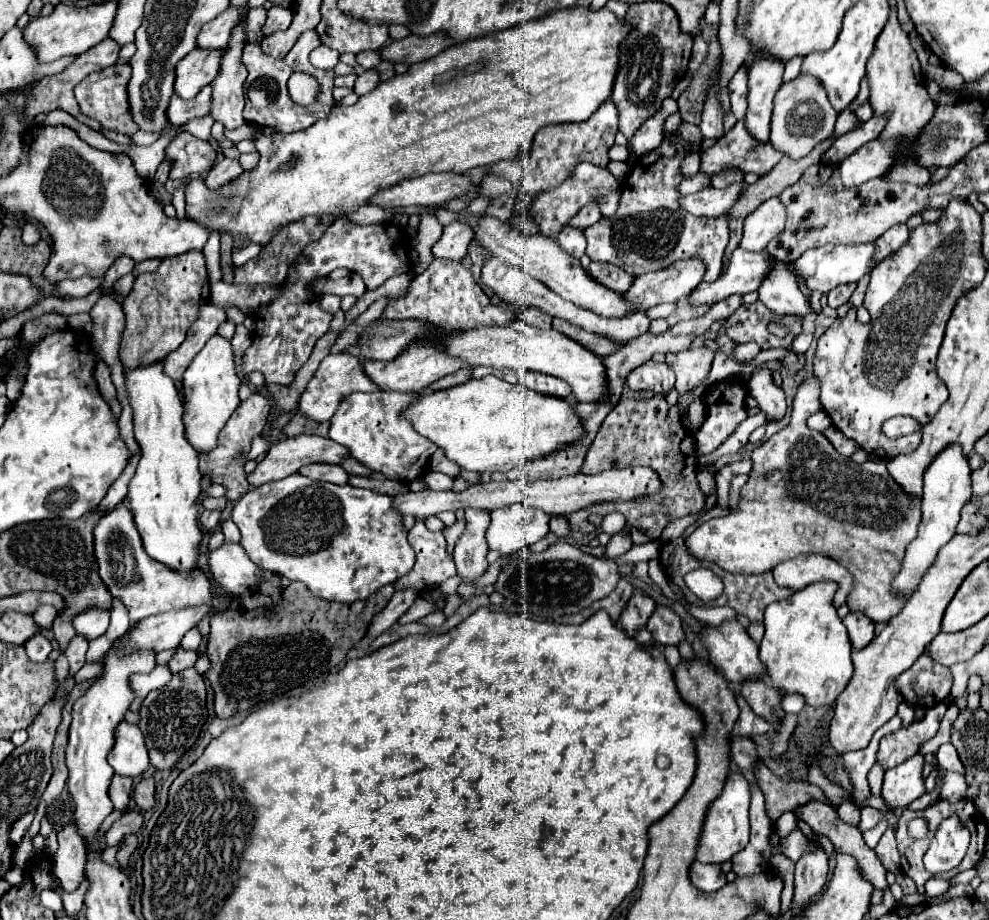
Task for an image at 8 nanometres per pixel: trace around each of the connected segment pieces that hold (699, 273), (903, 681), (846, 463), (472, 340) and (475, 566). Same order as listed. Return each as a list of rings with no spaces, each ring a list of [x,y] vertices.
[[[678,260],[678,264],[670,264],[662,272],[638,276],[626,298],[642,310],[662,302],[676,302],[704,280],[704,268],[702,260]]]
[[[922,652],[910,670],[902,672],[896,682],[896,690],[902,694],[904,702],[914,710],[930,708],[944,702],[950,696],[952,672],[948,666],[932,660],[928,652]]]
[[[810,376],[796,388],[788,426],[752,452],[753,468],[748,475],[748,484],[742,488],[744,500],[740,502],[738,510],[698,526],[688,536],[686,546],[696,558],[712,560],[720,568],[740,574],[760,574],[772,570],[782,560],[790,560],[806,552],[830,556],[846,566],[854,576],[854,590],[848,598],[850,610],[862,612],[874,622],[888,622],[908,602],[908,596],[898,598],[892,592],[892,580],[902,568],[906,546],[918,534],[918,524],[922,520],[920,498],[910,496],[902,486],[898,486],[898,482],[886,470],[886,460],[868,460],[864,464],[856,464],[838,454],[822,432],[808,428],[806,420],[816,412],[822,412],[818,378]]]
[[[516,320],[514,324],[504,328],[490,326],[490,328],[478,328],[478,330],[446,336],[444,344],[452,356],[460,356],[472,366],[492,366],[492,368],[522,366],[526,370],[534,370],[566,380],[572,388],[572,396],[576,402],[602,402],[610,398],[604,360],[594,356],[594,352],[590,352],[588,348],[582,348],[582,344],[578,344],[576,340],[562,336],[556,330],[538,330],[522,320]]]
[[[466,508],[464,516],[466,516],[466,530],[454,546],[454,562],[456,562],[458,574],[464,578],[464,582],[458,588],[458,594],[464,598],[470,598],[476,594],[472,580],[482,576],[488,570],[488,560],[486,560],[488,544],[484,536],[490,524],[490,512]]]

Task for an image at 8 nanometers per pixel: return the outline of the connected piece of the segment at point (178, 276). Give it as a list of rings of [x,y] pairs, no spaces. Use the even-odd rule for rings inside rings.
[[[200,250],[164,258],[156,272],[140,274],[136,278],[132,292],[122,304],[126,316],[126,328],[120,342],[120,362],[124,366],[124,374],[162,360],[186,340],[186,332],[198,316],[198,306],[204,292],[210,292],[210,284],[206,278],[204,254]],[[148,352],[152,352],[152,356],[146,356]]]

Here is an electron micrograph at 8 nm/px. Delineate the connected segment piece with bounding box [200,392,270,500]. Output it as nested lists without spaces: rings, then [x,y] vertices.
[[[256,392],[252,394],[246,402],[240,402],[240,406],[236,408],[236,412],[232,414],[232,418],[226,422],[226,426],[222,428],[220,436],[218,436],[218,448],[214,448],[212,452],[200,454],[200,470],[202,474],[212,476],[212,482],[222,484],[228,488],[226,498],[228,500],[238,500],[249,491],[250,485],[246,482],[246,472],[244,472],[244,460],[238,458],[238,452],[248,452],[250,450],[250,442],[254,436],[258,436],[262,432],[262,426],[266,424],[270,412],[270,402],[264,394]]]

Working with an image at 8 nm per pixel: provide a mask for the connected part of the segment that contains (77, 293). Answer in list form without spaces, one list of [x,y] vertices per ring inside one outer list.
[[[86,276],[84,278],[78,278],[78,280],[64,280],[64,282],[56,284],[52,296],[82,298],[88,296],[92,290],[96,290],[100,282],[102,282],[102,278],[86,278]]]

